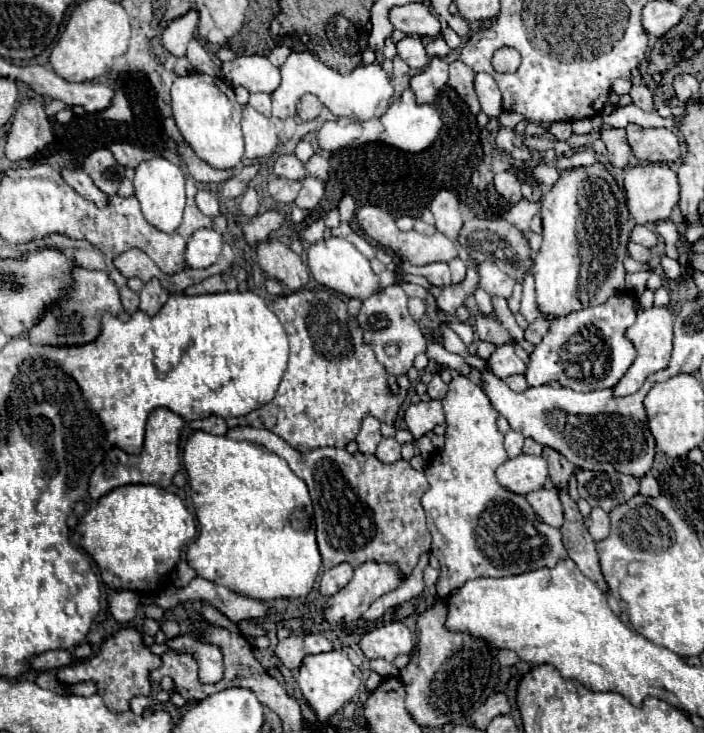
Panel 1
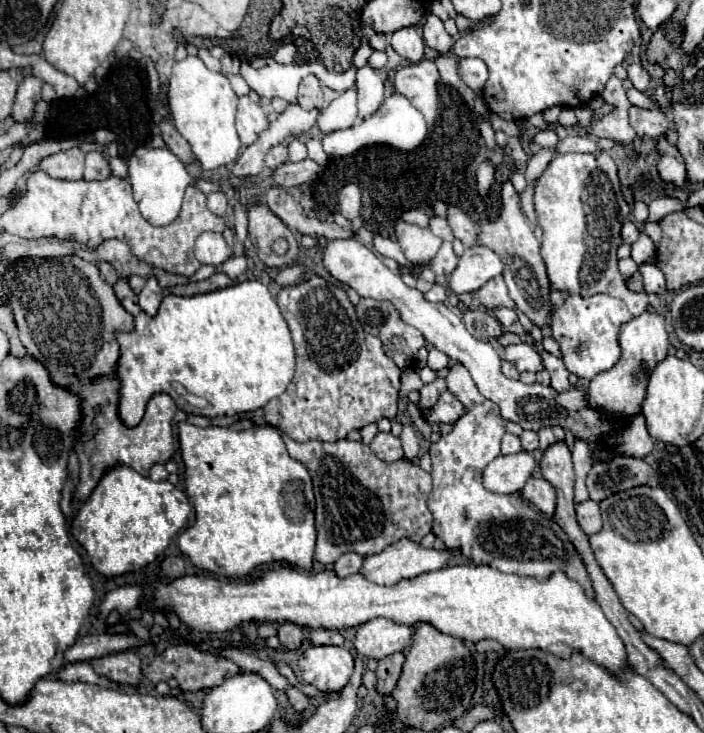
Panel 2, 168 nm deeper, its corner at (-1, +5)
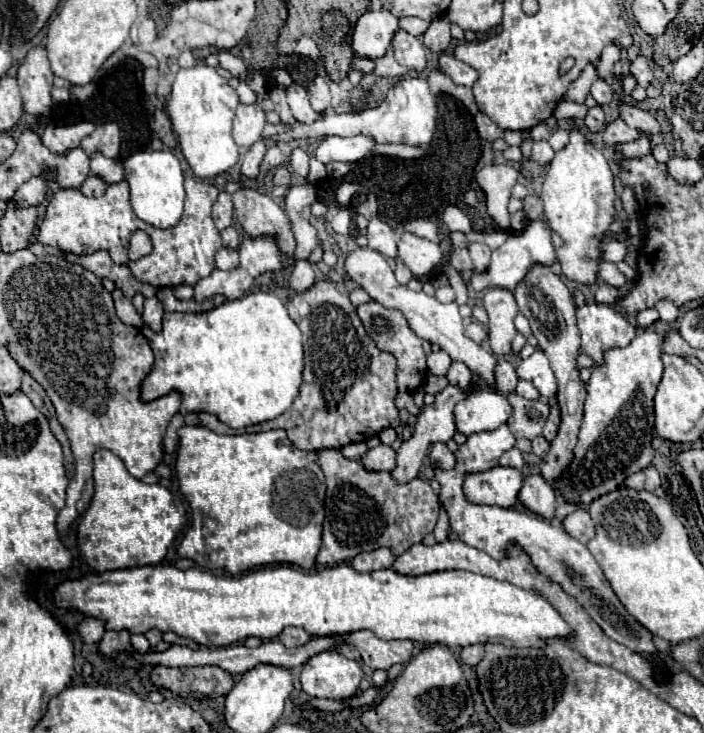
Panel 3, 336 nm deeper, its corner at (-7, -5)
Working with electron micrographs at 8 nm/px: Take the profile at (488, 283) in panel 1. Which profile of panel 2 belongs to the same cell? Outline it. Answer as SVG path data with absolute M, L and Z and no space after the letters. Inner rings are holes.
M494 277L490 279L480 291L478 291L478 297L482 301L482 305L486 305L488 309L494 309L494 307L514 307L514 301L510 299L508 295L508 289L506 289L506 283L504 283L504 277Z

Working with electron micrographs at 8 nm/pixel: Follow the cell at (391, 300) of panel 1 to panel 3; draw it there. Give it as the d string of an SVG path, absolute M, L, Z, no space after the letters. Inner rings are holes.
M376 301L358 305L358 317L366 329L366 333L370 335L370 339L378 345L380 351L388 351L396 357L398 361L398 389L400 393L414 393L420 388L426 377L426 353L422 349L422 339L418 339L418 335L414 335L414 331L408 327L408 321L404 319L404 315L398 309L388 309Z

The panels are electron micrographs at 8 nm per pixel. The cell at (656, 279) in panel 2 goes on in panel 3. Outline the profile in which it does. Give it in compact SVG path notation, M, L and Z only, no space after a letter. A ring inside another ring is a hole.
M658 301L656 305L658 313L660 313L660 319L666 321L666 323L674 323L678 319L678 307L672 303L672 301Z

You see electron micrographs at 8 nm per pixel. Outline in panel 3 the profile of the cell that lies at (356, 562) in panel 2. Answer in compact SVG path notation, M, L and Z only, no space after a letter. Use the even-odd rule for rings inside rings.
M380 547L378 551L370 551L370 553L362 553L362 555L356 555L352 559L352 567L360 573L370 573L370 571L378 571L378 569L388 569L392 567L396 555L386 549L386 547Z

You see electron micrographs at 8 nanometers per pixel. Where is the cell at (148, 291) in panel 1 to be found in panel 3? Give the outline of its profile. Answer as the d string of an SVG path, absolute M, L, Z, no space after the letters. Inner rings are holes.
M152 297L152 299L146 299L144 301L144 313L142 313L142 319L144 319L144 325L150 327L152 331L160 331L162 329L162 315L164 315L164 309L162 309L162 303Z

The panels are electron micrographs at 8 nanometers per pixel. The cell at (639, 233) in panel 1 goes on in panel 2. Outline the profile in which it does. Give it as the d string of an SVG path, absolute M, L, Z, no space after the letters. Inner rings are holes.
M626 221L622 227L622 243L632 245L638 239L638 235L640 235L640 227L634 221Z

